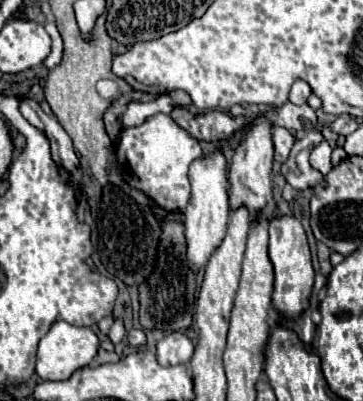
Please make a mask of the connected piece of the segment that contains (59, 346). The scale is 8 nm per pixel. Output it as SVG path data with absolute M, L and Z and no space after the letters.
M65 321L55 323L49 333L39 341L37 349L37 375L43 381L65 381L69 379L77 369L87 367L91 359L97 355L99 339L89 327L75 327Z

